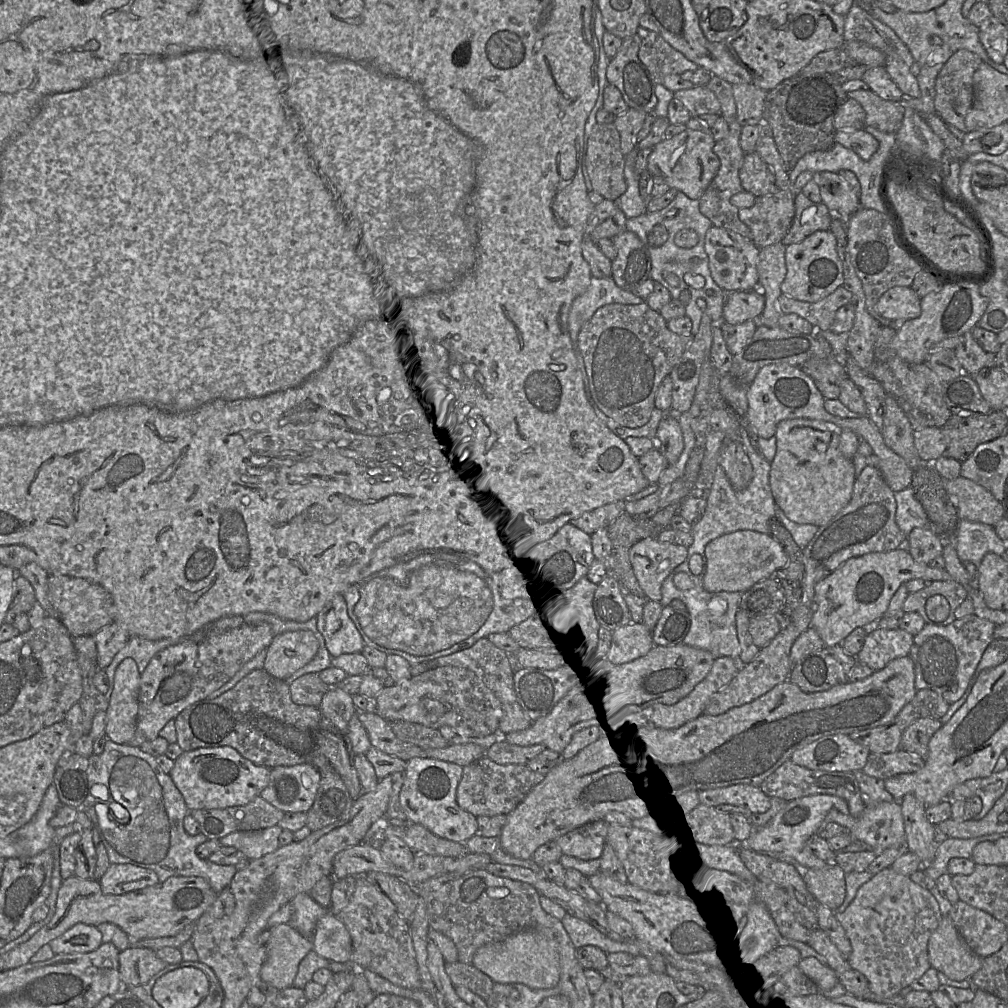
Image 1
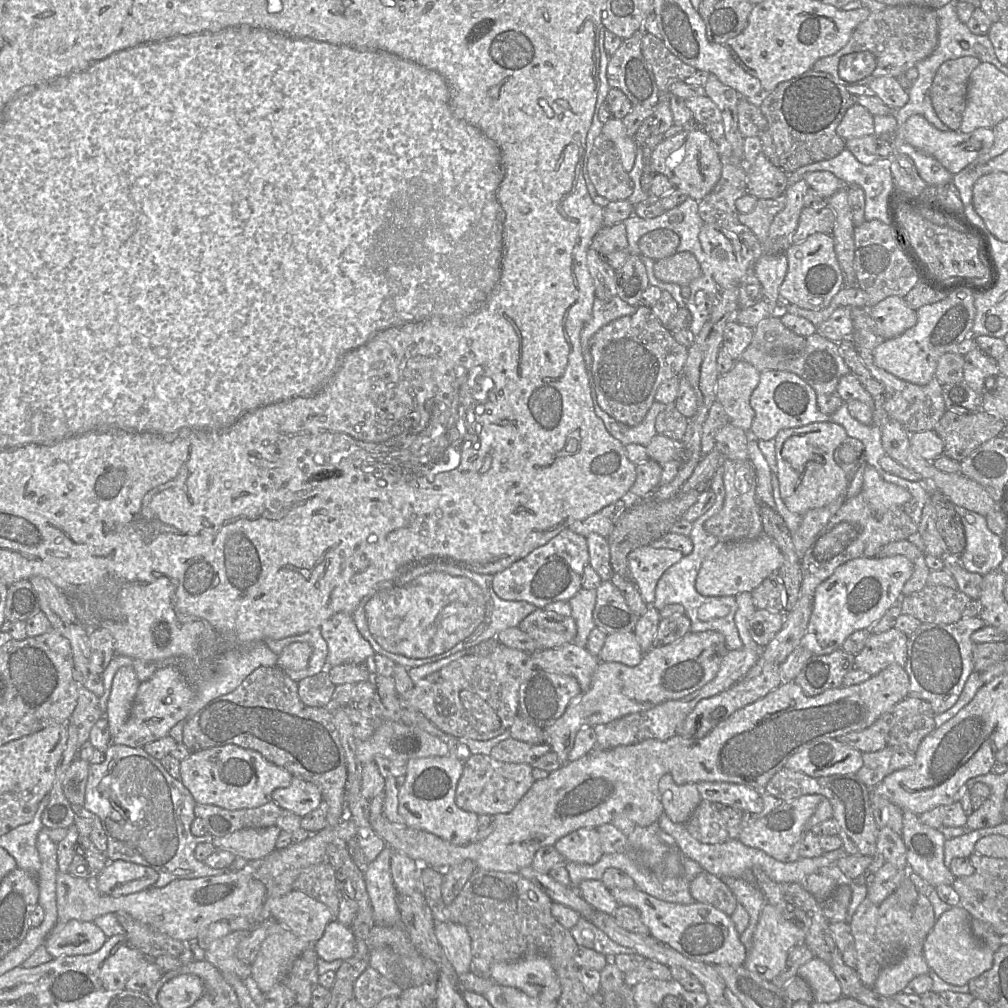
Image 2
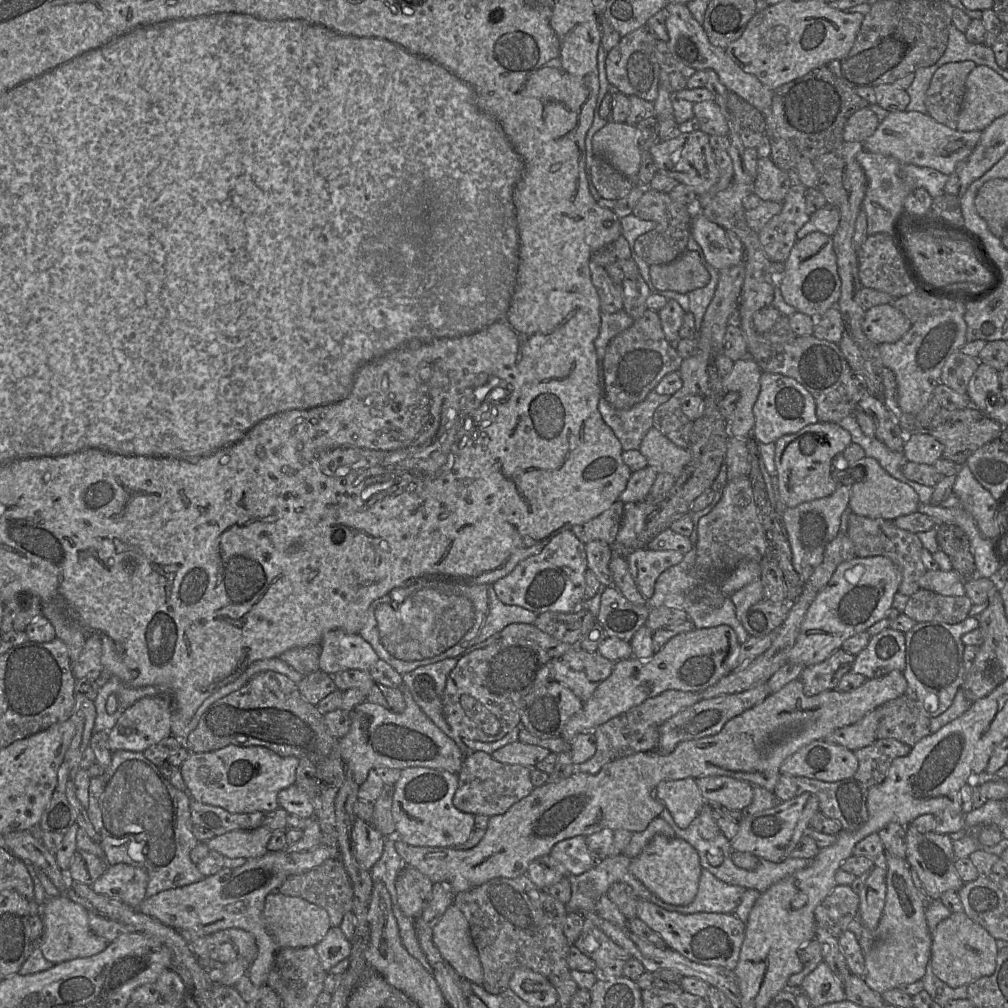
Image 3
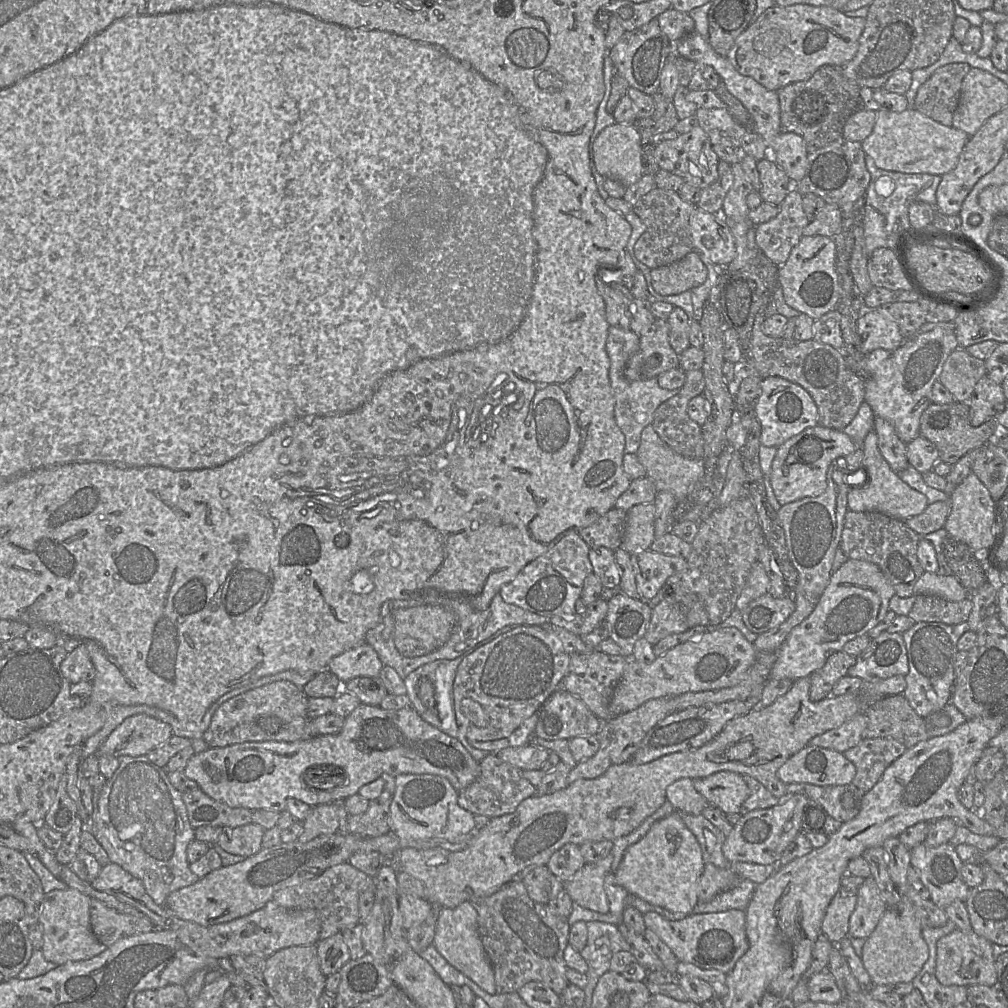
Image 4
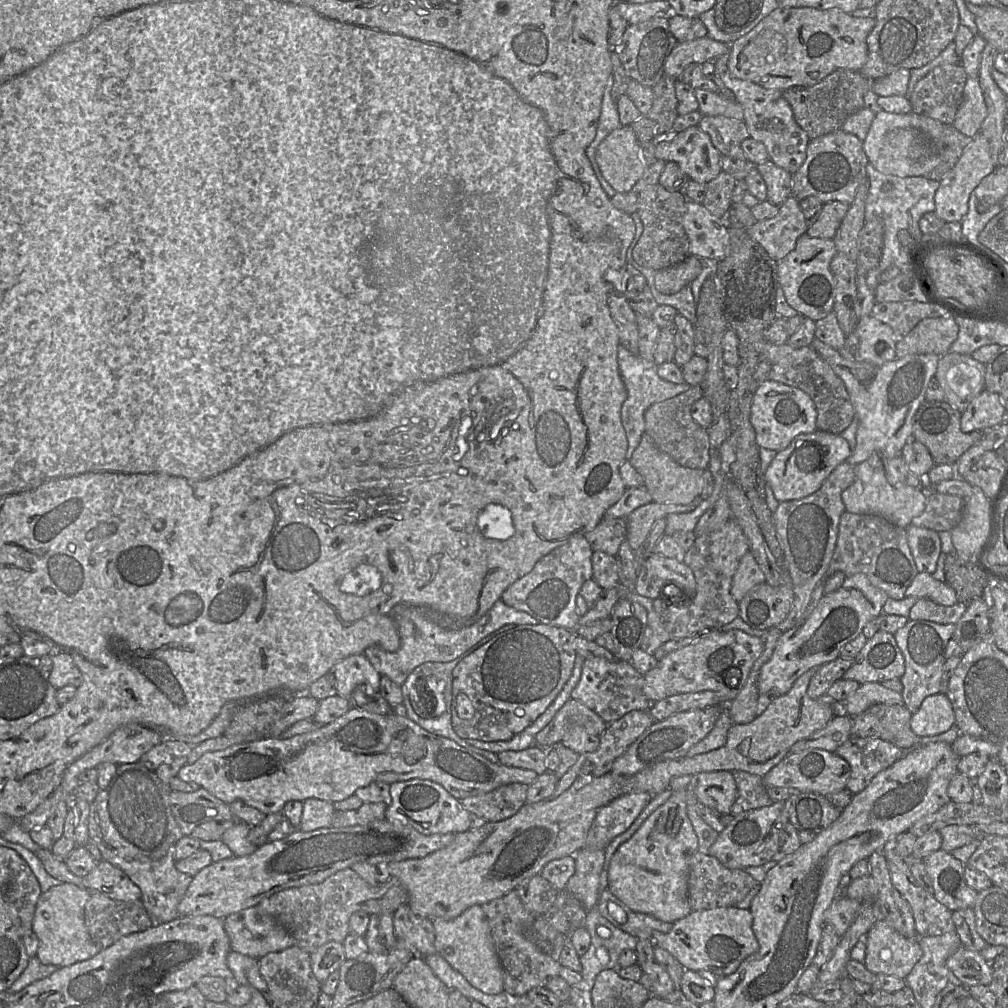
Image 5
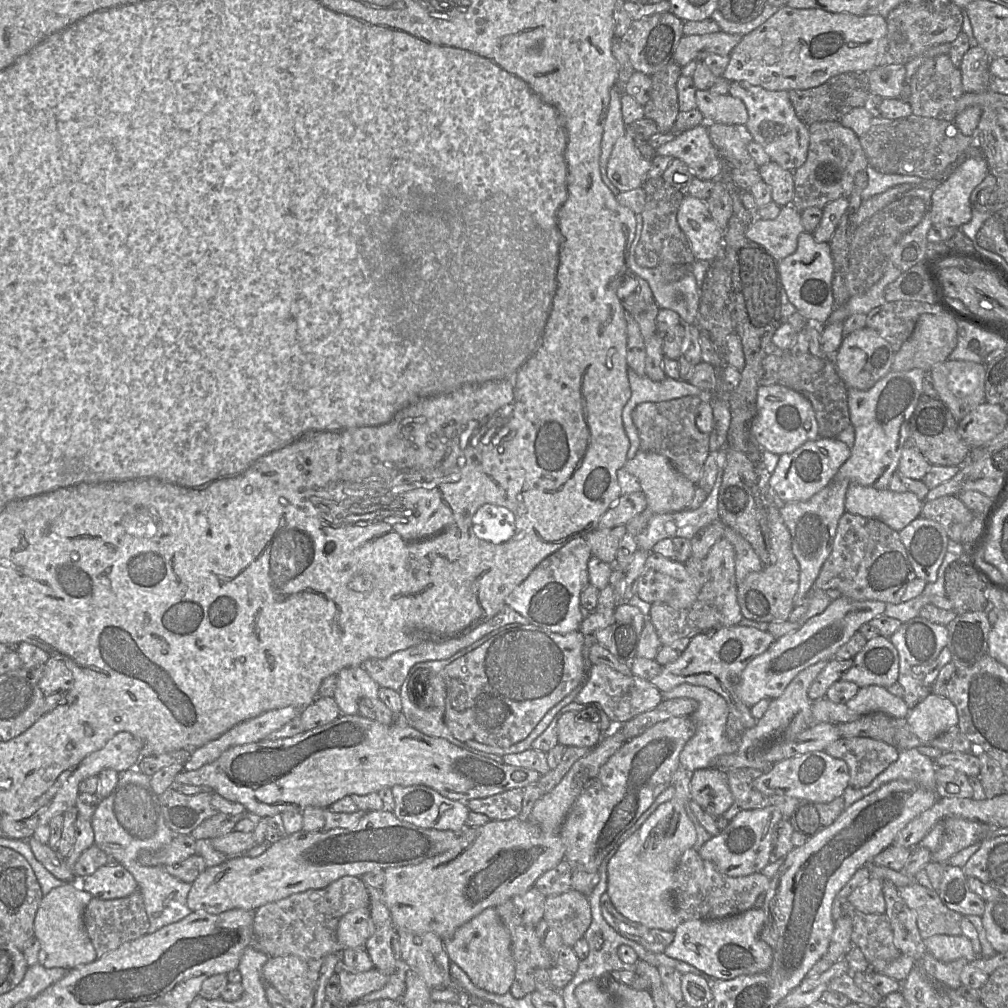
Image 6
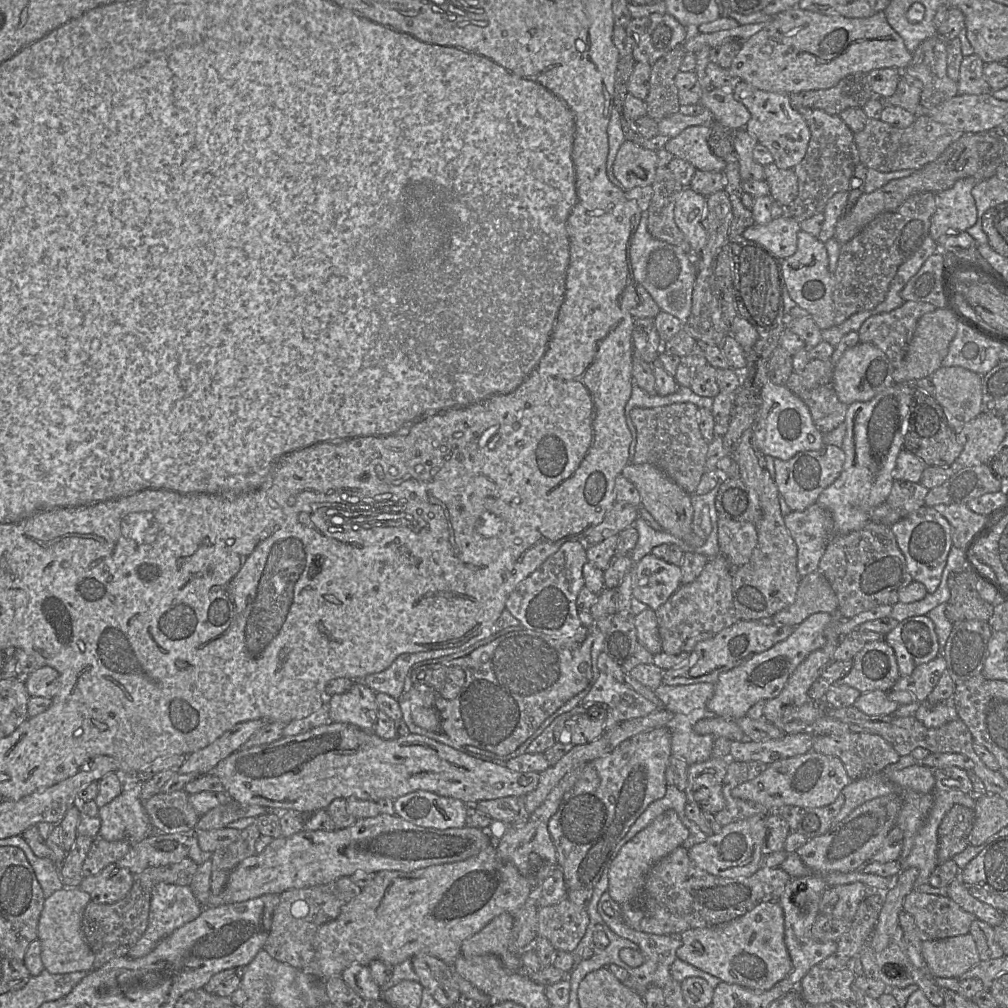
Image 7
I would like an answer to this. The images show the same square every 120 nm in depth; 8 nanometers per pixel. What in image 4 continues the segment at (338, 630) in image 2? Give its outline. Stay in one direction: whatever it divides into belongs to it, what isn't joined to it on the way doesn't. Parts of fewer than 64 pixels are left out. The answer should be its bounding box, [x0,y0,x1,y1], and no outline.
[326,642,383,689]

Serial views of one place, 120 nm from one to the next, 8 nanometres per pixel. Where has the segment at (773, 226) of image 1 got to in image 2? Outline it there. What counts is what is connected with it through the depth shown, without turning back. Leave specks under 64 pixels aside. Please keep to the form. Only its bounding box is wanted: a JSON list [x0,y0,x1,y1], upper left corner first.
[739,195,786,244]

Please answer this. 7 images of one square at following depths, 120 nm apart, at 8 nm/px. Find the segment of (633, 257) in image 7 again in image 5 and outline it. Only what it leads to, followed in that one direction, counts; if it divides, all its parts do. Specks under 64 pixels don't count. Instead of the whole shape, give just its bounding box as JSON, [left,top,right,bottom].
[627,212,717,324]

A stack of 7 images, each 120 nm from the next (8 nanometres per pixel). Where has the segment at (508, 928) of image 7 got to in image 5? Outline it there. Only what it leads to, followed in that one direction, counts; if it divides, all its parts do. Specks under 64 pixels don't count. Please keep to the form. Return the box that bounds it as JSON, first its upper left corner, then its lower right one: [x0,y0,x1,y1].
[433,905,504,994]

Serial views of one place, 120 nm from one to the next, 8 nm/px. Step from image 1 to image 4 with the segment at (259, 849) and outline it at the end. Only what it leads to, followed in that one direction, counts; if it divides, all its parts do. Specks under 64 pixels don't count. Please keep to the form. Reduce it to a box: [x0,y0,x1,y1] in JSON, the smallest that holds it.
[216,823,265,858]

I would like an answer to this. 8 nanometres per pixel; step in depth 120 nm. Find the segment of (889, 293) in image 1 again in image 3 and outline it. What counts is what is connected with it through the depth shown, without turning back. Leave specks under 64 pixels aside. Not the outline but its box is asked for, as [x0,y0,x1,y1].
[862,304,910,344]

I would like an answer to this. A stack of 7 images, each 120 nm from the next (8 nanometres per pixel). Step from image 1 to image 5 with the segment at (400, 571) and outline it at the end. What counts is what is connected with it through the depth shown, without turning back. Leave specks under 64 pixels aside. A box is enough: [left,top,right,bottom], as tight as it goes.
[363,599,538,685]

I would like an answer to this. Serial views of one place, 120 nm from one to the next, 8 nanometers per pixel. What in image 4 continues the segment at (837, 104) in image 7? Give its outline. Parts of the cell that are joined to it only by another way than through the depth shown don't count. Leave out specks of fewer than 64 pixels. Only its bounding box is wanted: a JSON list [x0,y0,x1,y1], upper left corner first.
[777,66,866,153]

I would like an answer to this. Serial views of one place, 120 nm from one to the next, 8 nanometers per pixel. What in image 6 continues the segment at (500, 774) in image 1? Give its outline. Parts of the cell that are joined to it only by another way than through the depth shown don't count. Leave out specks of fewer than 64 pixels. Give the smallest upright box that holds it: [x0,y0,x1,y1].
[466,788,523,820]

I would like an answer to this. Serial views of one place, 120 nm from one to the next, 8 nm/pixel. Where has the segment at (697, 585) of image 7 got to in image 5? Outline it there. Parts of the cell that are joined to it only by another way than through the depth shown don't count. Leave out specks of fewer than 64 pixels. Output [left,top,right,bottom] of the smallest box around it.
[653,518,749,639]

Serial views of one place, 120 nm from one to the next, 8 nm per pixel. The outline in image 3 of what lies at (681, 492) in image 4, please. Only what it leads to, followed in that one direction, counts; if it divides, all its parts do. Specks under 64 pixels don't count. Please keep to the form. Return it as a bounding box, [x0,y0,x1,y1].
[639,427,691,478]

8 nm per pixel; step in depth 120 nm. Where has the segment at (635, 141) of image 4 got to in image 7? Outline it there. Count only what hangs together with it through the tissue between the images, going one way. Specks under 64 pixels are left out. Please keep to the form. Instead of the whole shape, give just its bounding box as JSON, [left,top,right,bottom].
[613,141,657,190]

